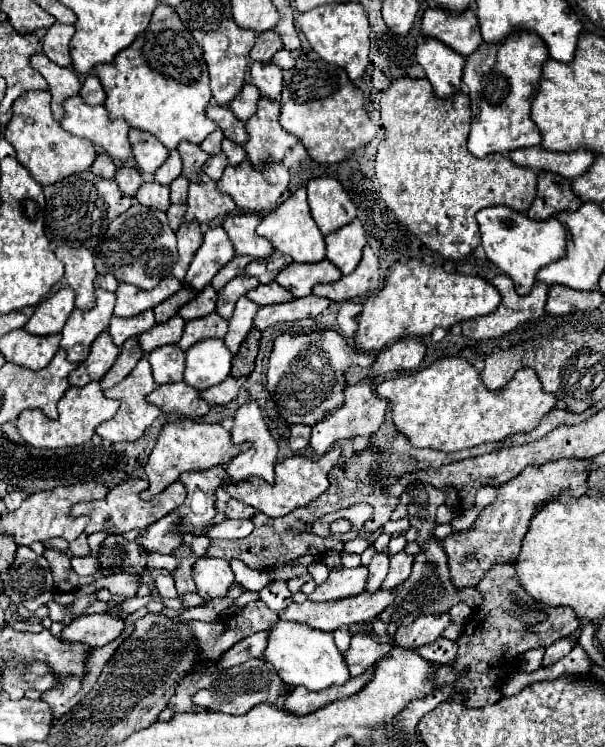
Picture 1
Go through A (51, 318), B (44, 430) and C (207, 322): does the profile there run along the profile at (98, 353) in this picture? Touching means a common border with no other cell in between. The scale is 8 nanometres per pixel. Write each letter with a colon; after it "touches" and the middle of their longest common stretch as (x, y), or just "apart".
A: apart
B: touches (85, 384)
C: apart

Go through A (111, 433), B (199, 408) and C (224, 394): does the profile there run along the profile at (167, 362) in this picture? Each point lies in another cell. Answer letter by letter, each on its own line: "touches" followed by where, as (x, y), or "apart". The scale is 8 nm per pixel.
A: touches (151, 370)
B: touches (169, 383)
C: apart

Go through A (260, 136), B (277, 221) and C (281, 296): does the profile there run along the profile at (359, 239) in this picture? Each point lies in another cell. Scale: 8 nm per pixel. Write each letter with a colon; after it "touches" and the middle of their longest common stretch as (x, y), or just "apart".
A: apart
B: touches (325, 246)
C: apart

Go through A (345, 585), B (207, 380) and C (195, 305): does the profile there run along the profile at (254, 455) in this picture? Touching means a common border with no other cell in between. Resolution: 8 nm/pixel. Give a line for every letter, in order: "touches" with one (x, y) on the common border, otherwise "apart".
A: apart
B: apart
C: apart

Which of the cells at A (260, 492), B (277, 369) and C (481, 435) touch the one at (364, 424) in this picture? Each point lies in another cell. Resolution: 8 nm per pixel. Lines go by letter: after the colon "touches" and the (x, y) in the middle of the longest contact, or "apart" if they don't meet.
A: touches (326, 452)
B: touches (333, 408)
C: touches (382, 397)

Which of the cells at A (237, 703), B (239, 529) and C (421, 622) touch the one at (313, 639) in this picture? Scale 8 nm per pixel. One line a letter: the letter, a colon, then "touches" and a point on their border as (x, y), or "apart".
A: touches (273, 667)
B: apart
C: apart

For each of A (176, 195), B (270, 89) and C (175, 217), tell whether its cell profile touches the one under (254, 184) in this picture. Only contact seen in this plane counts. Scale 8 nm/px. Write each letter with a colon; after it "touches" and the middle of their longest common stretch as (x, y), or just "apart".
A: apart
B: apart
C: apart

